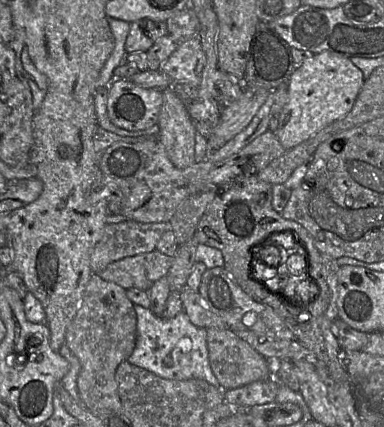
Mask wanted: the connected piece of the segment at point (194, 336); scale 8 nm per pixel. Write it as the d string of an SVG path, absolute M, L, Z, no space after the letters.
M134 306L137 314L136 346L128 361L170 380L201 379L221 388L214 375L207 347L207 329L195 326L185 311L173 318L155 315L150 308Z

